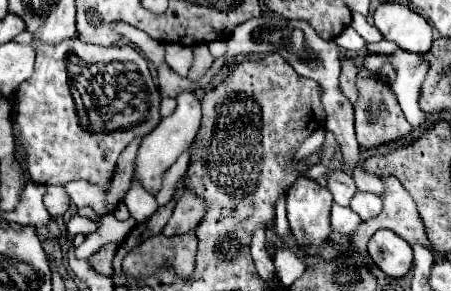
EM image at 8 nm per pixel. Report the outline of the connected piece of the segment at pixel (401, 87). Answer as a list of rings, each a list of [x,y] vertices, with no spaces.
[[[397,50],[391,56],[379,56],[379,54],[367,54],[365,66],[369,70],[381,68],[385,60],[391,60],[391,64],[397,70],[397,82],[393,86],[397,100],[401,104],[401,110],[405,112],[405,118],[413,128],[419,128],[425,120],[423,110],[419,108],[419,90],[423,84],[423,78],[427,76],[429,62],[425,60],[425,54],[411,54],[405,50]]]

